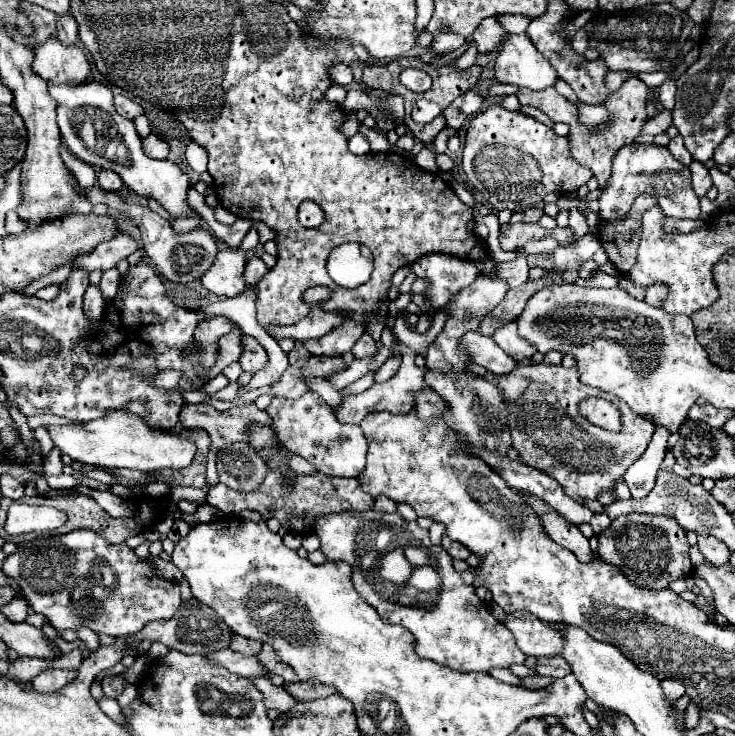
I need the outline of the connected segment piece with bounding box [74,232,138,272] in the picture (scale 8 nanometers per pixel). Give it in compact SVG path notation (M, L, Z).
M120 232L112 240L106 240L104 244L100 244L100 248L96 248L84 256L78 256L74 260L74 268L84 268L88 272L92 272L92 270L104 272L108 268L114 268L118 264L118 260L128 258L136 250L138 250L138 244L126 232Z

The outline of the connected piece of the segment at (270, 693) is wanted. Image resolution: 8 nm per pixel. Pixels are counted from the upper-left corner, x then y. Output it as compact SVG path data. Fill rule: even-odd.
M252 680L256 684L256 688L264 694L266 698L266 708L274 708L278 712L288 712L298 700L294 696L290 696L282 686L272 684L270 680Z

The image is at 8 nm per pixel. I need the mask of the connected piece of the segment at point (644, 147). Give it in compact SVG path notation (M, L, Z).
M628 144L616 152L612 160L612 176L608 186L604 188L604 194L600 196L600 210L598 216L604 222L616 222L624 220L626 212L630 210L634 198L640 194L650 194L658 200L658 204L666 216L672 218L700 218L700 204L698 196L692 190L692 180L690 180L690 170L680 164L666 146L658 144Z

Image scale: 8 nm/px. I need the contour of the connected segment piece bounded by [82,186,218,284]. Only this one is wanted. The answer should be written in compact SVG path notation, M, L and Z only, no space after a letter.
M92 186L92 188L82 190L82 192L90 198L92 204L106 204L108 208L114 208L114 210L118 210L118 212L122 212L128 218L134 220L134 224L138 226L138 230L142 234L144 252L150 256L156 270L164 278L168 278L172 282L188 284L192 280L200 280L208 272L208 268L212 266L212 262L214 262L214 258L218 254L218 246L216 246L214 236L210 236L208 230L192 230L192 232L186 232L186 234L176 234L176 232L172 232L168 220L162 220L150 208L144 208L140 204L130 204L130 202L122 200L116 192L104 192L98 186Z

